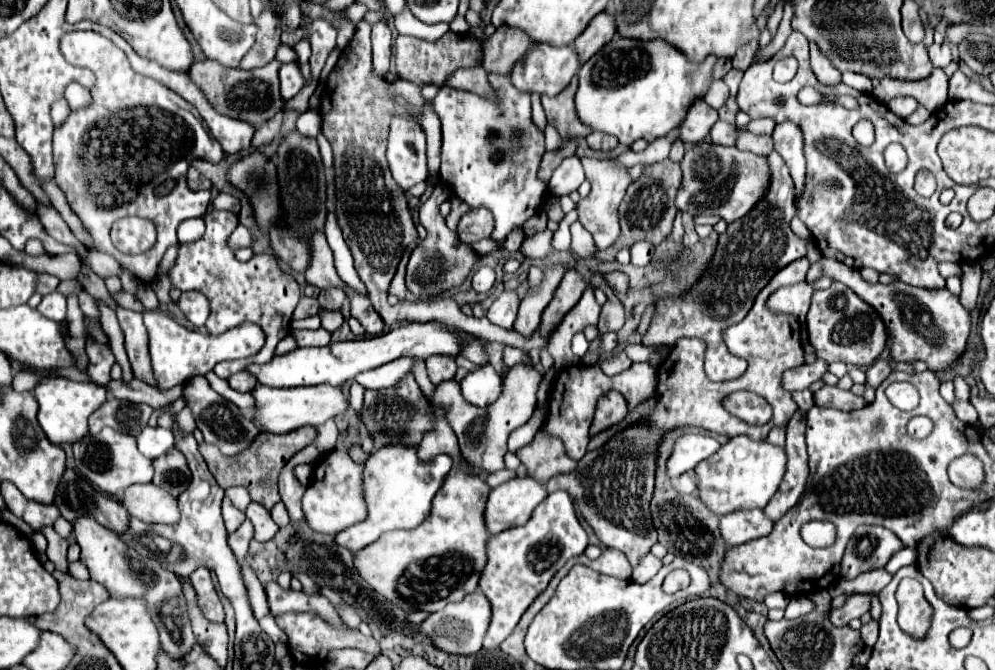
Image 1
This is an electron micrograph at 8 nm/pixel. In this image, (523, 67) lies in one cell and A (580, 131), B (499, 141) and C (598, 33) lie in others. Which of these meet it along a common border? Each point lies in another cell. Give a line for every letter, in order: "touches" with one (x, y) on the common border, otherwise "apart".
A: touches (558, 92)
B: touches (515, 87)
C: touches (576, 55)

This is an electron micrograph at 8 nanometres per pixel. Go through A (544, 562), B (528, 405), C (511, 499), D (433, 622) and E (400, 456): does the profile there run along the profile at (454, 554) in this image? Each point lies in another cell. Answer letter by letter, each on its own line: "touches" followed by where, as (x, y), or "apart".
A: touches (485, 563)
B: touches (452, 429)
C: touches (483, 515)
D: touches (454, 601)
E: touches (431, 501)

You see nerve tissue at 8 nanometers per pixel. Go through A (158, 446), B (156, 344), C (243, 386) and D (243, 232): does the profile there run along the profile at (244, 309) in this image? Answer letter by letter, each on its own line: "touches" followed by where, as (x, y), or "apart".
A: apart
B: touches (240, 324)
C: touches (236, 372)
D: touches (229, 237)

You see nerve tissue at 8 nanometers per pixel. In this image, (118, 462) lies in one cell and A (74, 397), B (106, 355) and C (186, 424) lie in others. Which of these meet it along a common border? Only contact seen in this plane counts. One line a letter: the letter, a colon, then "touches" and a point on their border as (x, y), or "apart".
A: touches (80, 438)
B: apart
C: apart

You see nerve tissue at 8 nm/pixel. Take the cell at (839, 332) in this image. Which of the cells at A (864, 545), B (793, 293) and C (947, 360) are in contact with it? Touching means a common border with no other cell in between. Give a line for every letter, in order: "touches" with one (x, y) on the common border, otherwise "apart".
A: apart
B: touches (809, 307)
C: touches (867, 304)

